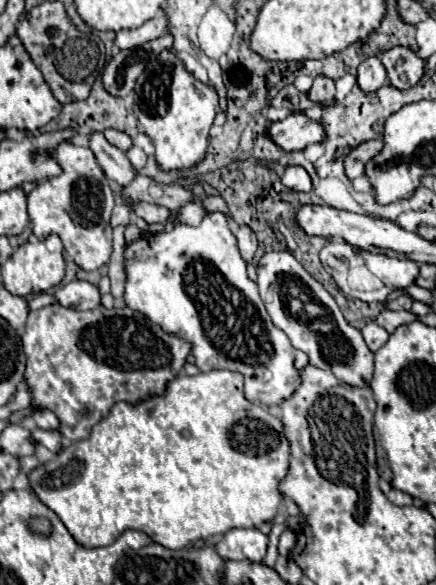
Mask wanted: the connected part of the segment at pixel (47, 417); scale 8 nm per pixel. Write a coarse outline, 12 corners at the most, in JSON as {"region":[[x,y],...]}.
{"region":[[36,410],[40,428],[56,428],[58,420],[50,410]]}

